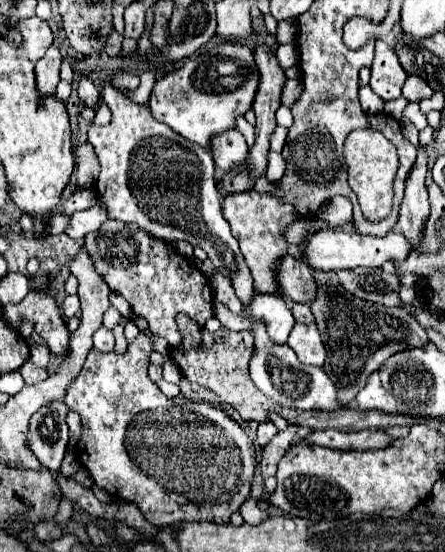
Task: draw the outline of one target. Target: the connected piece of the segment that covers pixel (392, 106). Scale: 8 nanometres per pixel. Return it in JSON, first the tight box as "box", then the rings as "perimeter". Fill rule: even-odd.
{"box":[385,96,409,118],"perimeter":[[[403,96],[397,98],[397,100],[393,100],[393,102],[387,102],[387,104],[385,104],[385,114],[393,116],[393,118],[401,118],[401,114],[403,114],[403,110],[405,110],[407,104],[409,104],[409,102],[407,102]]]}

